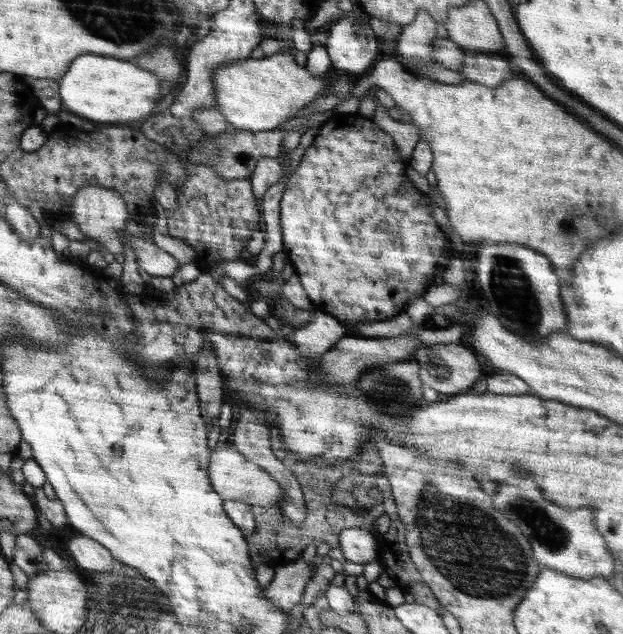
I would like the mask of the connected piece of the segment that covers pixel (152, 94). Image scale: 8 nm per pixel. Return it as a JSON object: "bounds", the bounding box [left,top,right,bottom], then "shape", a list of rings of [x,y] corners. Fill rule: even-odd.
{"bounds":[59,53,158,124],"shape":[[[92,53],[72,62],[72,69],[60,79],[59,95],[68,112],[88,120],[114,124],[116,121],[138,121],[152,115],[152,109],[158,103],[158,77],[134,63]]]}

